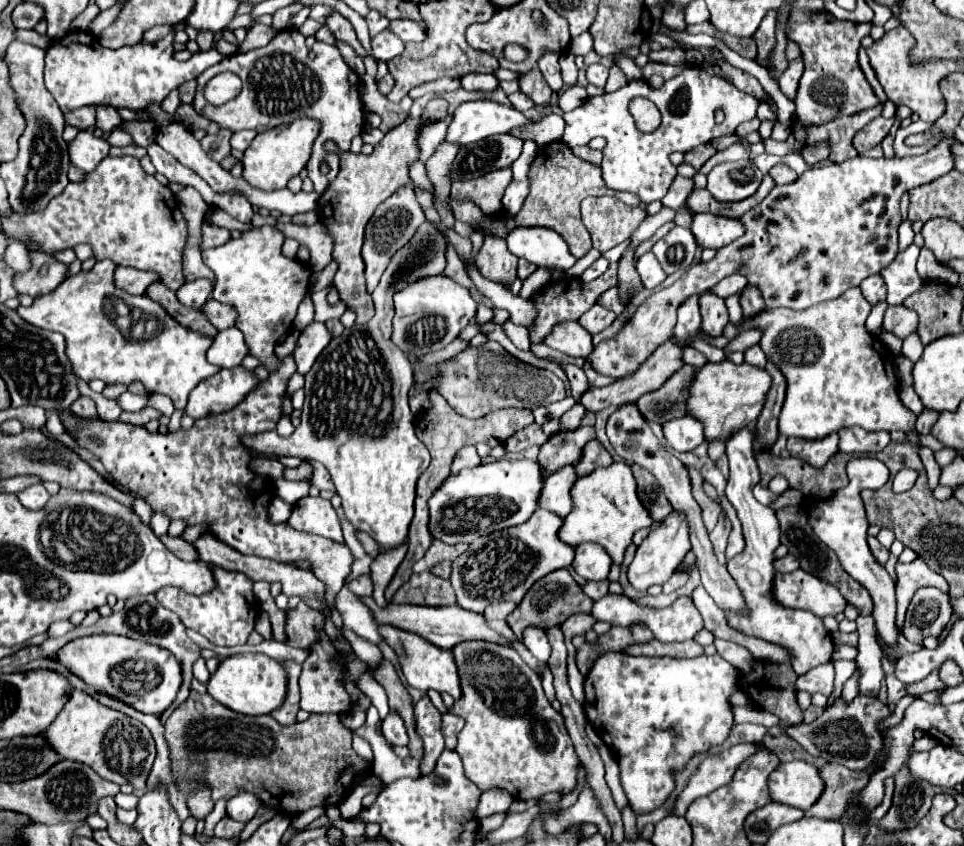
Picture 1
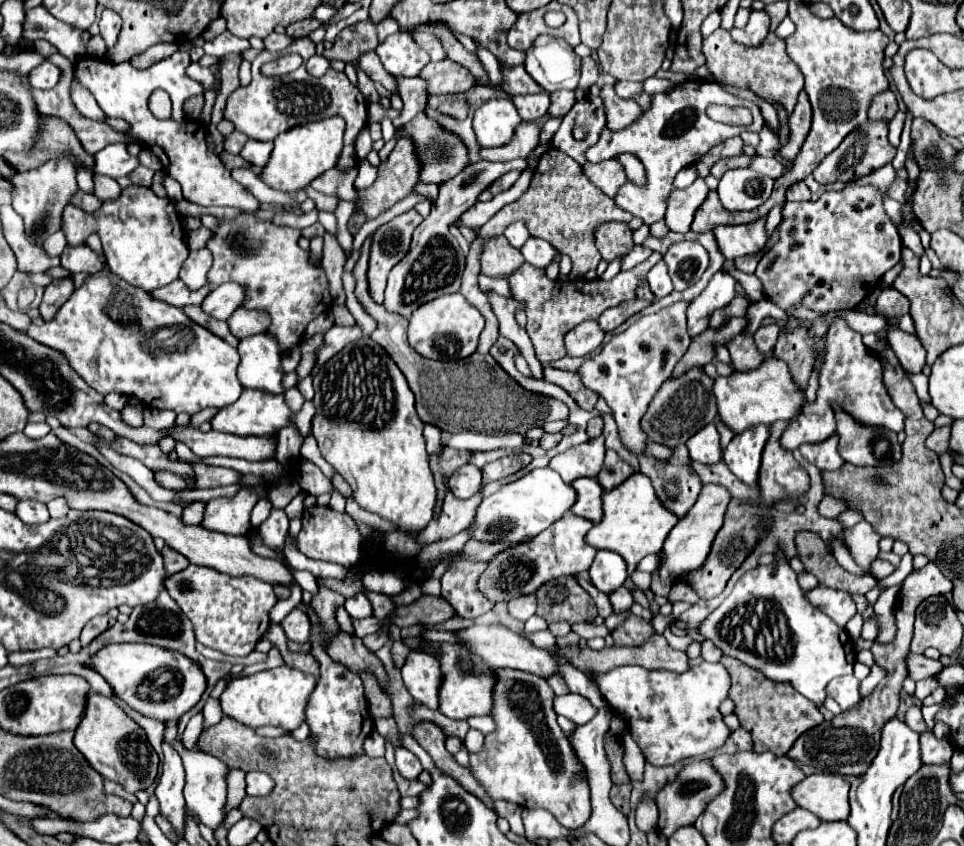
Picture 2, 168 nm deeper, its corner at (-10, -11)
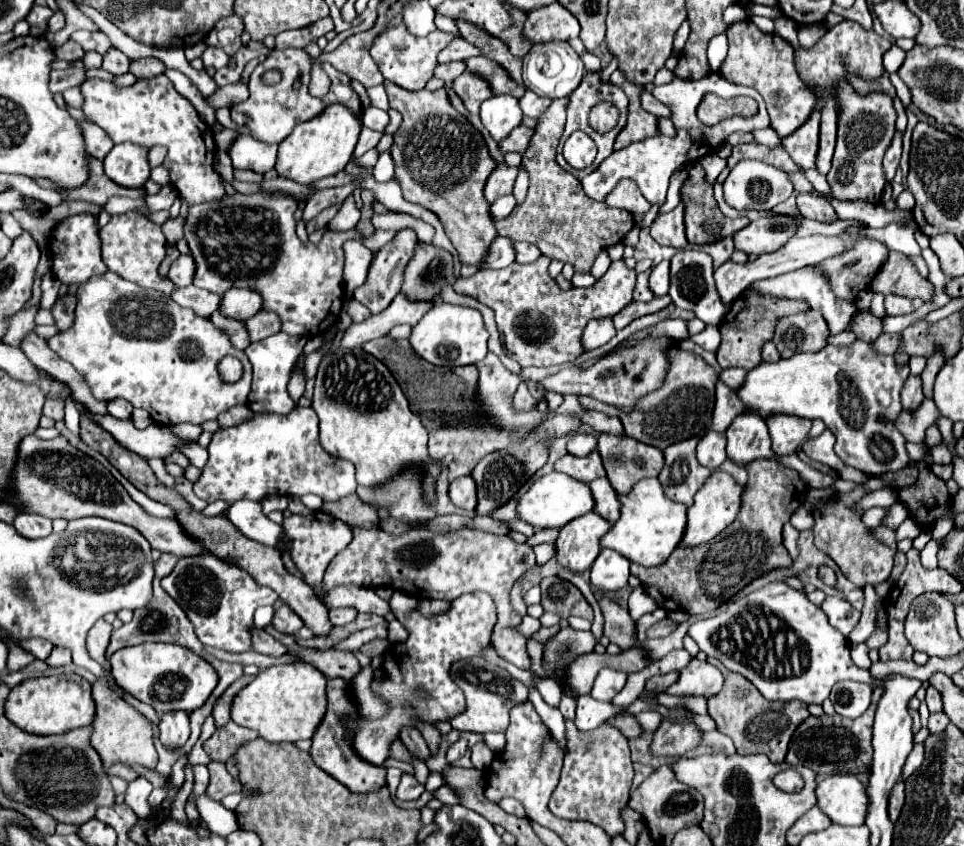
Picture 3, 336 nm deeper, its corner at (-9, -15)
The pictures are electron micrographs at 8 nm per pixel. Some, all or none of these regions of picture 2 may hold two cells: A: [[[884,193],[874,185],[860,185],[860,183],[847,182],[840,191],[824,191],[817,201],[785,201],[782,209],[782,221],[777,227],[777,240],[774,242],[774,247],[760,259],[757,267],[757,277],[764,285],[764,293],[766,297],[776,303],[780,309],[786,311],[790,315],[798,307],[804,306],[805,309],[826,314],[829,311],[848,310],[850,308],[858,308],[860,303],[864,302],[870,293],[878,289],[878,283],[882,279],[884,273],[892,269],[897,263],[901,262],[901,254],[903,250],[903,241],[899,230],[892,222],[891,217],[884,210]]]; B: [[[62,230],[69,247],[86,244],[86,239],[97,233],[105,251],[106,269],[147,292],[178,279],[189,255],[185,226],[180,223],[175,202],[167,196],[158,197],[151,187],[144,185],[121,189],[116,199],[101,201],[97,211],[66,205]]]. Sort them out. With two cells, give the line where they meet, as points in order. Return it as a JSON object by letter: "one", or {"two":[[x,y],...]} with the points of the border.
{"A":"one","B":"one"}

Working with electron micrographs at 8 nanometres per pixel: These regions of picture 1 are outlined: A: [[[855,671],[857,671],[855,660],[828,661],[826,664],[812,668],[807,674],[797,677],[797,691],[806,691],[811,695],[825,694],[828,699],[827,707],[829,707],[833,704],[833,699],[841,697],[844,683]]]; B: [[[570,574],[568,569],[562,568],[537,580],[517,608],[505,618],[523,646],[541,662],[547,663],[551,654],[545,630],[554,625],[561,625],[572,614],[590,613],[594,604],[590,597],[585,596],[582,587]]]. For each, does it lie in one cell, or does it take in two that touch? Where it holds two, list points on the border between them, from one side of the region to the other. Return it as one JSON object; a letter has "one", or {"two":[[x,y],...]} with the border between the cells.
{"A":{"two":[[832,662],[834,668],[833,689],[831,694],[826,697]]},"B":{"two":[[544,631],[540,627],[531,624],[523,630],[520,639]]}}

